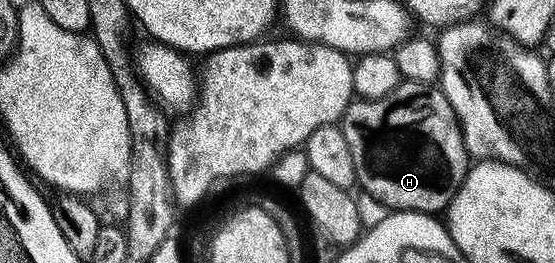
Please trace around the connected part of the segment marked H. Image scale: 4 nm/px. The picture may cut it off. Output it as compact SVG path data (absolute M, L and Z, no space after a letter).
M402 80L387 96L357 98L343 112L339 125L347 139L347 148L351 148L357 186L364 193L375 196L390 211L414 210L434 216L448 211L449 203L469 172L471 159L451 104L436 85Z

